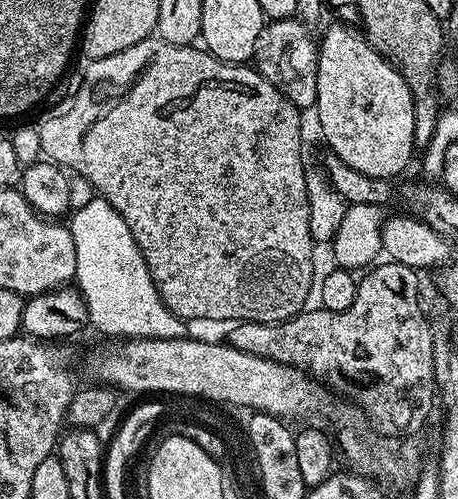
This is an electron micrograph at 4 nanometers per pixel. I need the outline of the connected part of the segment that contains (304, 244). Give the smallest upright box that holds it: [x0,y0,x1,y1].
[38,39,314,325]

